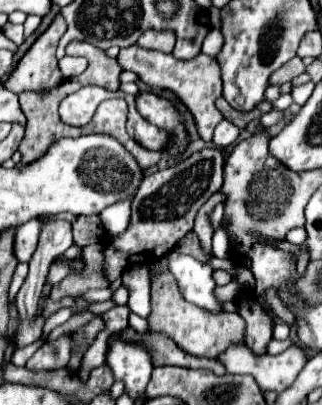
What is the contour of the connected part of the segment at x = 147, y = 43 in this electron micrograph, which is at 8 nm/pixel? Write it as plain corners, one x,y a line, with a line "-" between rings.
148,30
138,40
142,48
152,48
160,52
172,52
174,42
176,42
174,30

